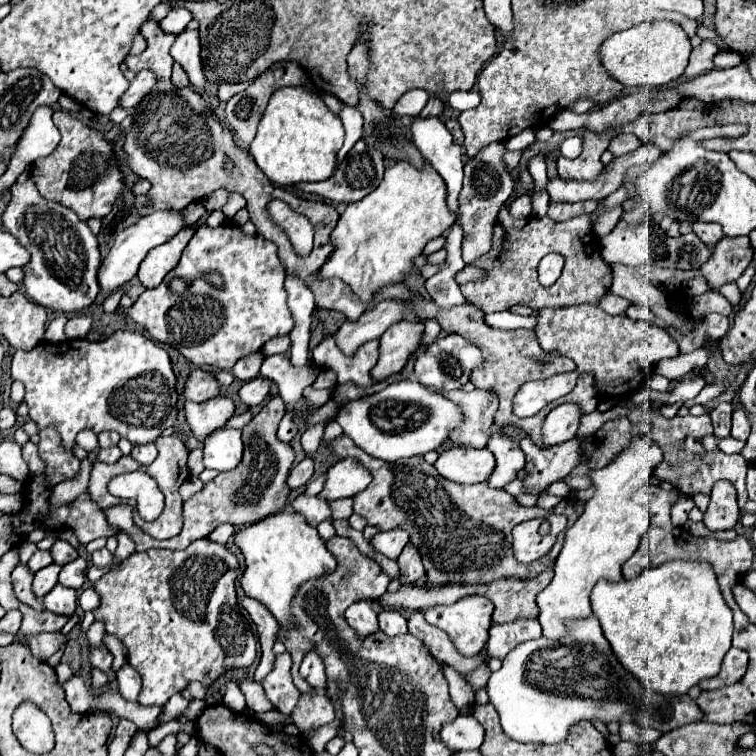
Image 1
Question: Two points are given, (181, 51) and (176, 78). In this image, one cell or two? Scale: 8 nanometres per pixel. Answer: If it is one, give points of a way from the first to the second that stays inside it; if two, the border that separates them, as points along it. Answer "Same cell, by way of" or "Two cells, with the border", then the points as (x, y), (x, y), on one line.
Two cells, with the border (174, 62), (179, 63), (179, 65), (181, 65), (181, 67), (185, 70), (185, 73), (187, 74), (187, 77), (190, 81), (190, 87)

